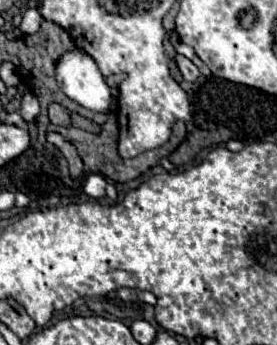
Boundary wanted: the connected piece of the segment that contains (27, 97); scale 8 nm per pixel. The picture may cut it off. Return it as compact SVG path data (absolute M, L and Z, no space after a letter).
M25 93L25 95L23 95L19 113L21 113L23 119L27 119L27 121L33 121L33 119L39 115L39 101L37 101L37 97L35 97L33 93Z

